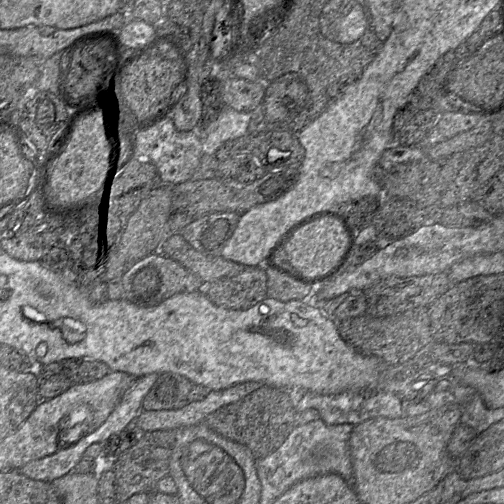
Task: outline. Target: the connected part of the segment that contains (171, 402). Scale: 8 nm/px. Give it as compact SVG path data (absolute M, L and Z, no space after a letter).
M160 374L145 396L142 409L149 411L182 409L192 402L203 400L211 391L179 374Z

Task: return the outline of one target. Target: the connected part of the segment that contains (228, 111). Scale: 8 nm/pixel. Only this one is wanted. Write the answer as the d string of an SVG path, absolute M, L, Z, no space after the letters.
M224 105L213 121L205 122L200 128L203 154L215 155L226 142L248 134L251 118L251 112L236 111Z

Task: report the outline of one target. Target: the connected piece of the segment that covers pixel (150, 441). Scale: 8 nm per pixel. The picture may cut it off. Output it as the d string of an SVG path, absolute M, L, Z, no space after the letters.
M178 429L146 432L131 448L121 453L114 464L117 479L117 499L123 502L136 493L157 491L158 482L169 475L170 458Z

